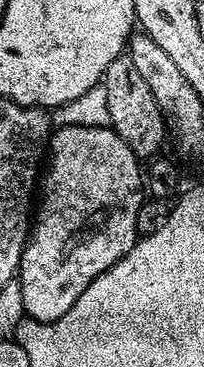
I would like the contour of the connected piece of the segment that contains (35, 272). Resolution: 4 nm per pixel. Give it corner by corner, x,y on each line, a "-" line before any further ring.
68,125
57,128
48,139
48,163
49,159
50,172
46,175
46,184
40,187
42,204
39,207
37,204
16,276
20,297
24,297
25,314
41,323
64,317
64,313
76,305
76,297
134,247
140,238
136,213
144,202
144,171
140,160
110,127

